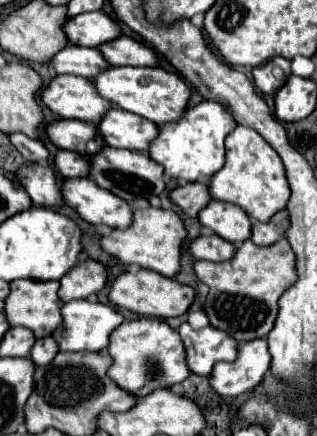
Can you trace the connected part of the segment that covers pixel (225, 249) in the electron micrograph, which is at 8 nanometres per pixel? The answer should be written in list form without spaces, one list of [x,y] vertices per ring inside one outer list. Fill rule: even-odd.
[[[199,235],[187,245],[189,255],[197,259],[207,259],[207,261],[227,261],[235,253],[235,245],[219,239],[217,235]]]

